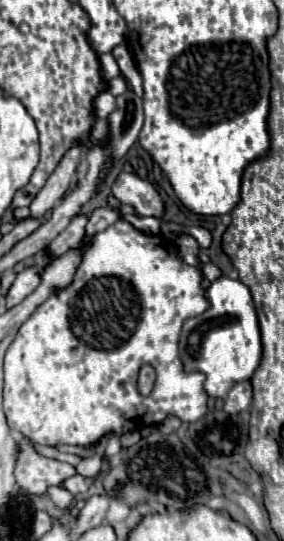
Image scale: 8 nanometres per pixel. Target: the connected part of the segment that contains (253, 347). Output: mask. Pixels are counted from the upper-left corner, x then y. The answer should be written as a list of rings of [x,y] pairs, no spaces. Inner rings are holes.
[[[220,276],[210,284],[204,296],[210,306],[204,314],[184,320],[178,340],[178,354],[184,372],[202,372],[206,376],[204,392],[210,398],[224,400],[228,390],[242,380],[250,380],[260,364],[262,342],[258,316],[252,294],[240,280]]]

